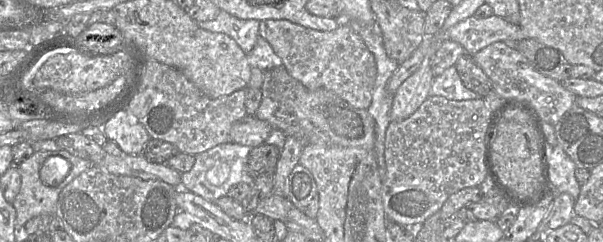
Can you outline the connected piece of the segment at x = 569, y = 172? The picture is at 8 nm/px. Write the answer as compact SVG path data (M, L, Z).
M560 145L553 147L547 166L549 194L568 193L576 200L581 189L581 183L575 176L576 168L573 160Z

